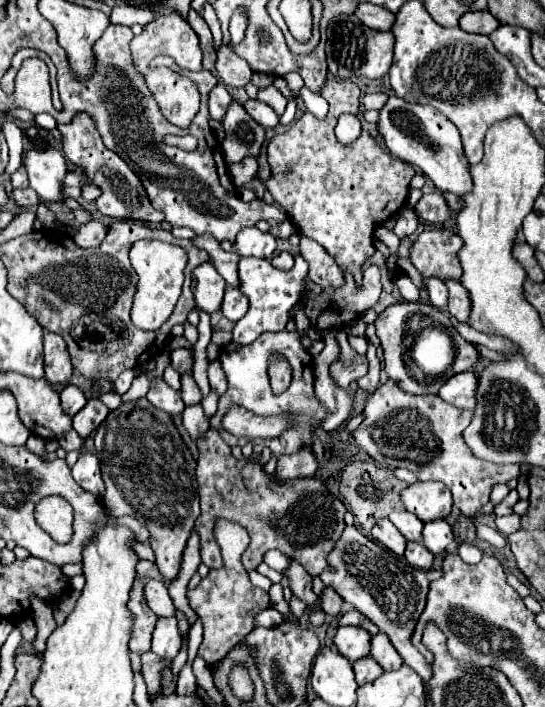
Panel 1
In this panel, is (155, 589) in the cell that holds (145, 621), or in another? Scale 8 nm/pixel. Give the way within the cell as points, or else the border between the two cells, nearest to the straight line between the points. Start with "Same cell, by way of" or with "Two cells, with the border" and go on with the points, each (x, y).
Two cells, with the border (144, 580), (143, 593), (145, 603), (148, 604), (150, 610), (152, 610), (152, 612), (154, 612), (154, 614), (156, 614), (156, 616), (159, 617)

